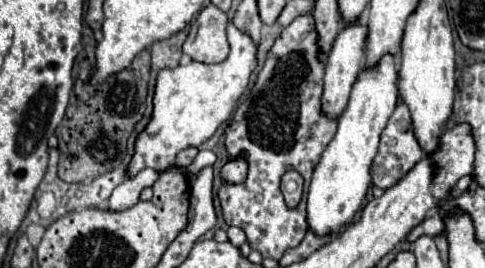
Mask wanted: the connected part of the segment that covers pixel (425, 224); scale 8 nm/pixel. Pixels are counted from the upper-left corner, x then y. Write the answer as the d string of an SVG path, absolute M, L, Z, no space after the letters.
M439 208L439 212L435 214L435 216L431 216L431 218L425 218L419 226L415 226L411 232L409 232L409 236L407 236L407 240L409 242L415 242L421 234L427 234L427 236L437 236L437 234L441 234L445 230L445 224L443 224L443 216L441 216L441 208Z

